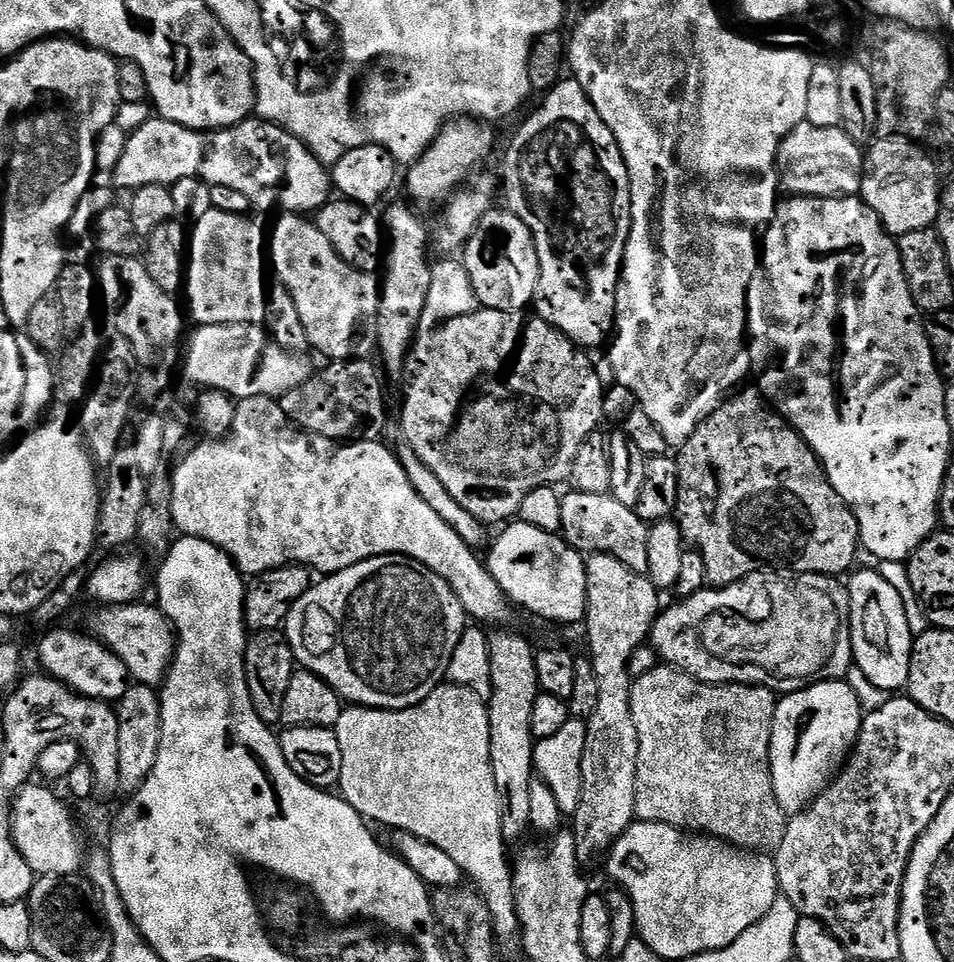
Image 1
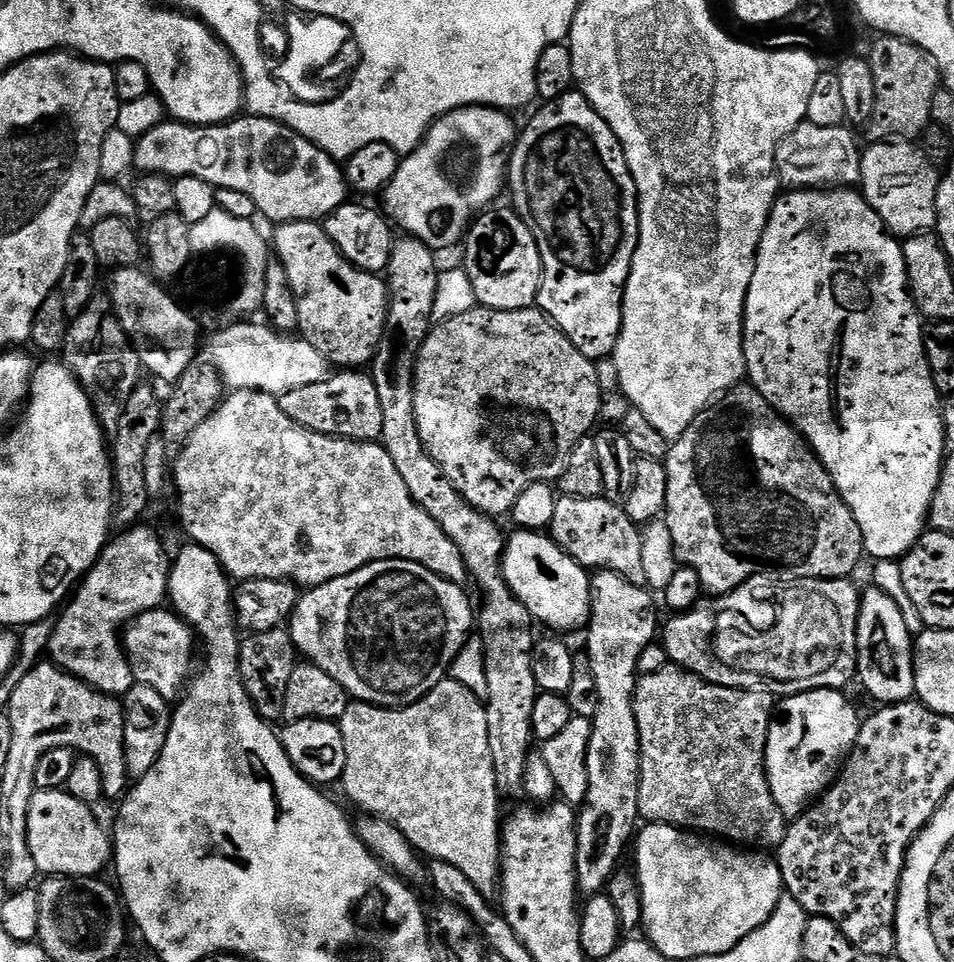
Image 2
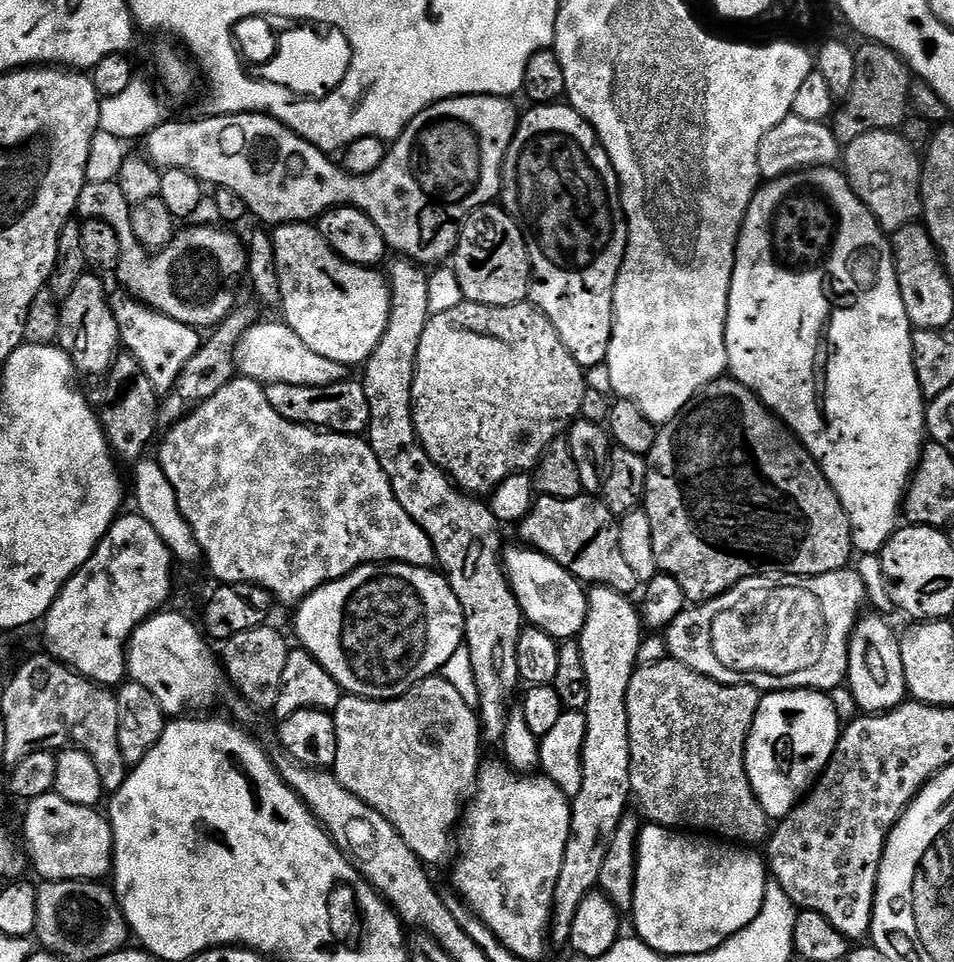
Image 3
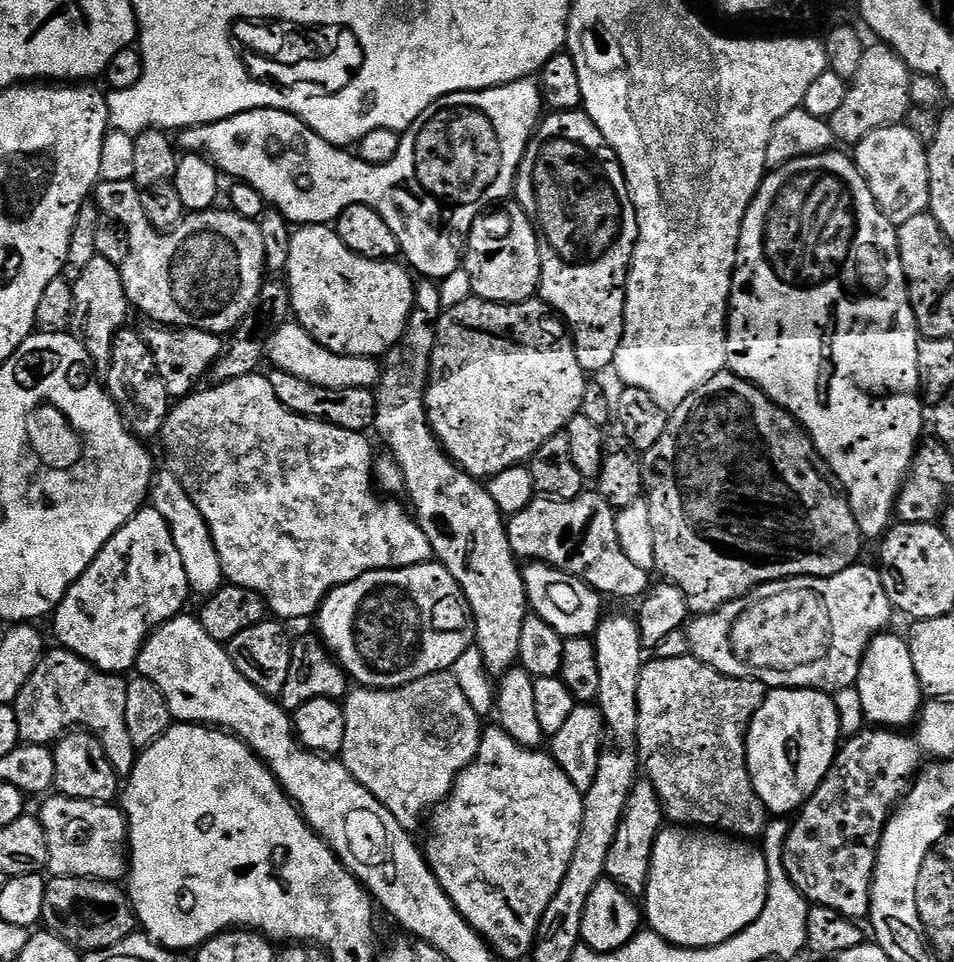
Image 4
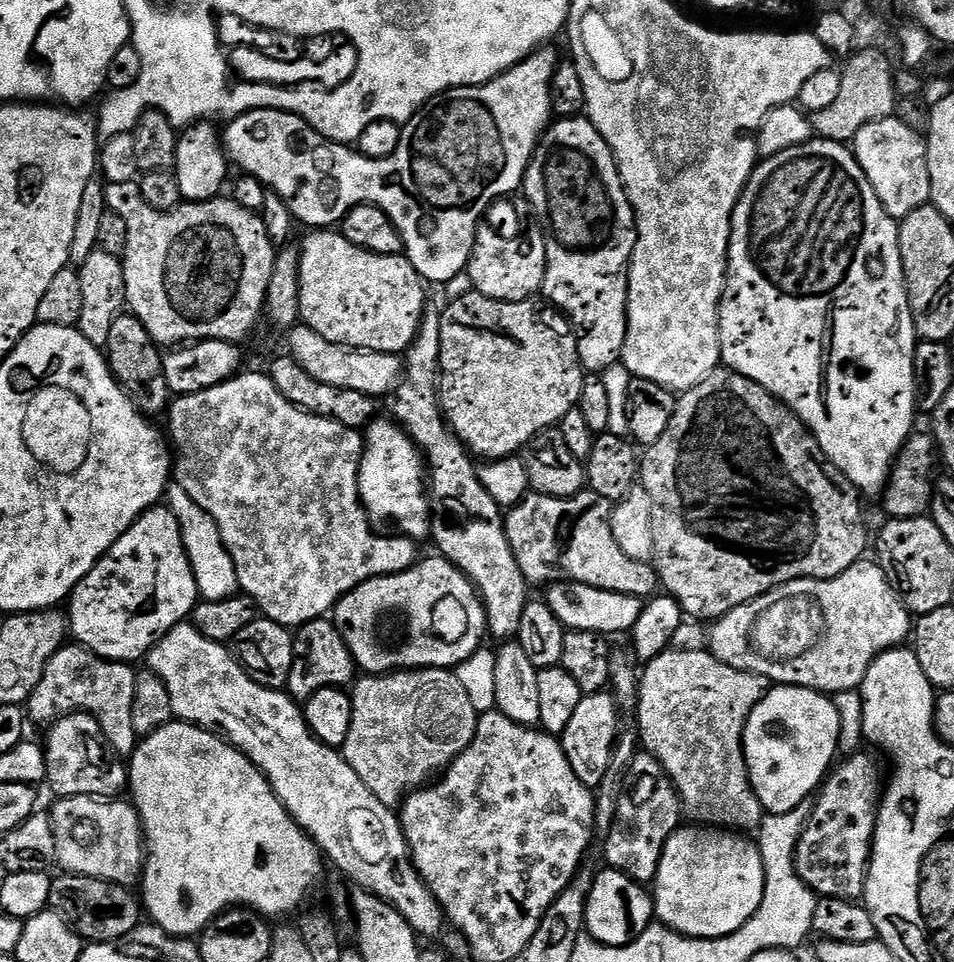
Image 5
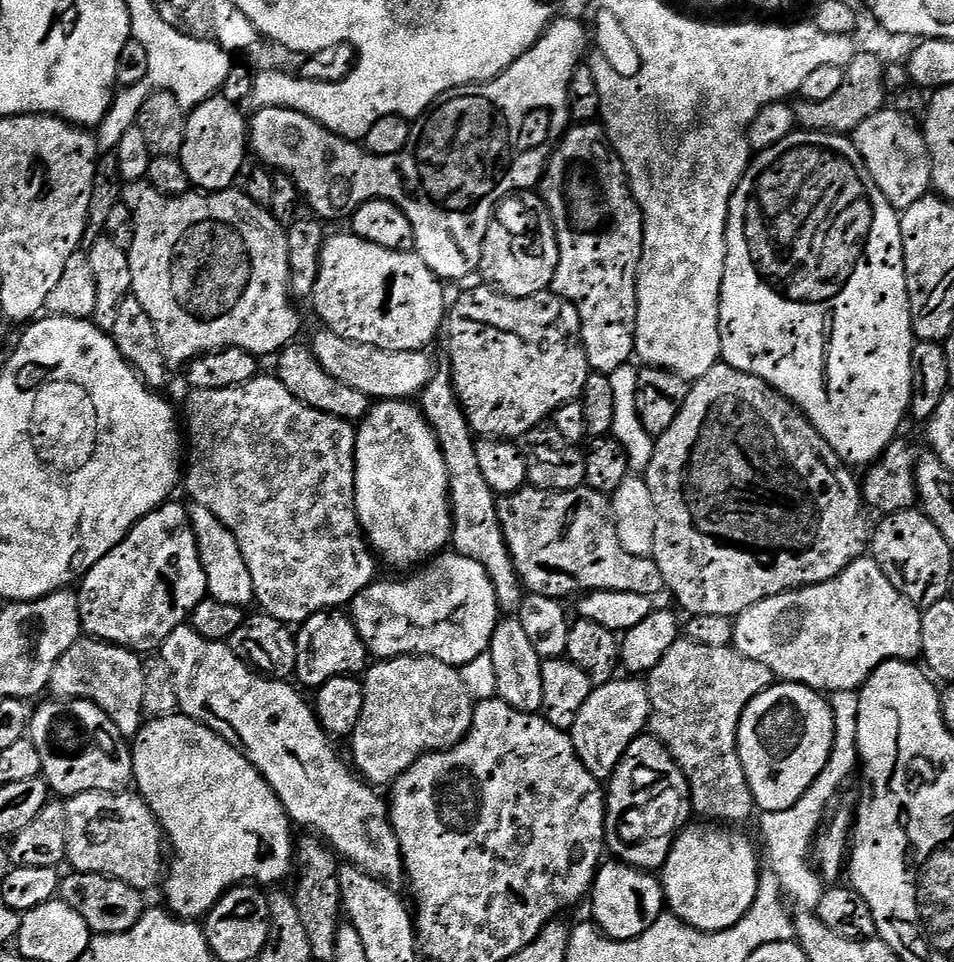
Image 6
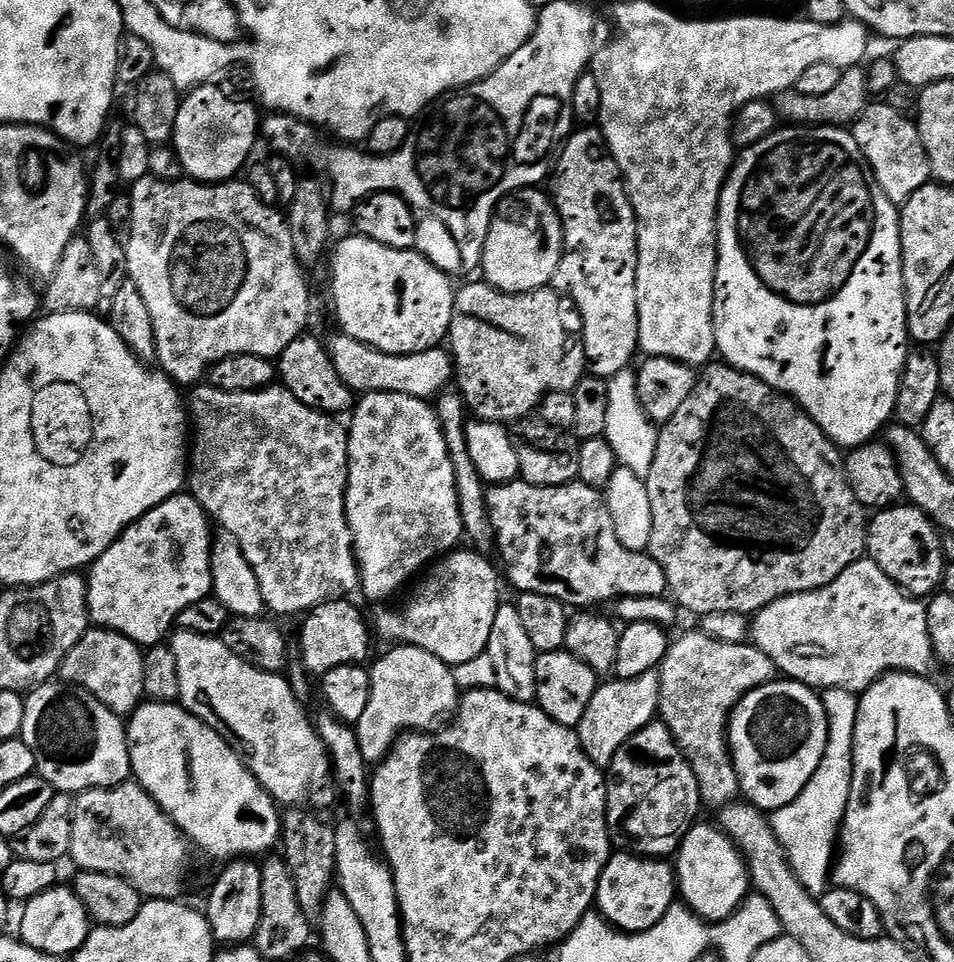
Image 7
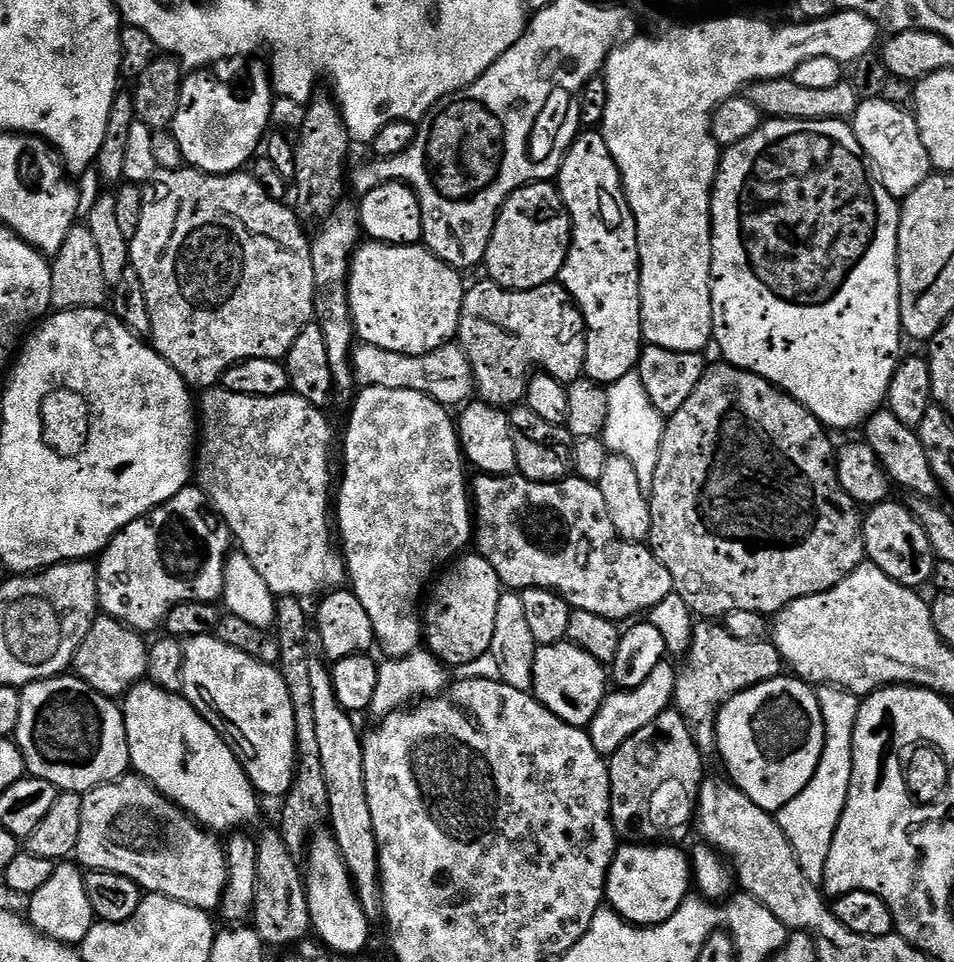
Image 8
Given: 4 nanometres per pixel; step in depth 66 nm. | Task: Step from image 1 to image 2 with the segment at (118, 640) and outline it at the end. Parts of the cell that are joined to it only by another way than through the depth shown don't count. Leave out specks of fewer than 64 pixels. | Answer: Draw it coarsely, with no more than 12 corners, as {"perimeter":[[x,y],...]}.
{"perimeter":[[154,608],[122,643],[135,683],[172,698],[189,683],[194,632]]}

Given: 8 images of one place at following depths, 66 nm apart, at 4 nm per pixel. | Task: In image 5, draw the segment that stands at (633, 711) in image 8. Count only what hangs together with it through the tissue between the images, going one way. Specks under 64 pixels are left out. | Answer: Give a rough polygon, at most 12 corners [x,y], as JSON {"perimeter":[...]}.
{"perimeter":[[607,691],[581,695],[562,743],[593,790],[612,767],[621,709]]}

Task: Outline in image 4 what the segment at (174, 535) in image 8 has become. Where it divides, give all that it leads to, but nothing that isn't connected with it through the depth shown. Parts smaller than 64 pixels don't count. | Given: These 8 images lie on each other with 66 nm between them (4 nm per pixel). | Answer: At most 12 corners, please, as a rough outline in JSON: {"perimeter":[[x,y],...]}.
{"perimeter":[[145,506],[56,607],[56,636],[128,674],[185,611],[186,566]]}

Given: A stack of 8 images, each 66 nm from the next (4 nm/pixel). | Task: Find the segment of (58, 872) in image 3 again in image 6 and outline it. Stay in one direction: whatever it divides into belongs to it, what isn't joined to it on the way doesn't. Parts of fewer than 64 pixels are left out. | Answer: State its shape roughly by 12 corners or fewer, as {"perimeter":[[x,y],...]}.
{"perimeter":[[135,791],[66,804],[66,860],[141,893],[166,837]]}

